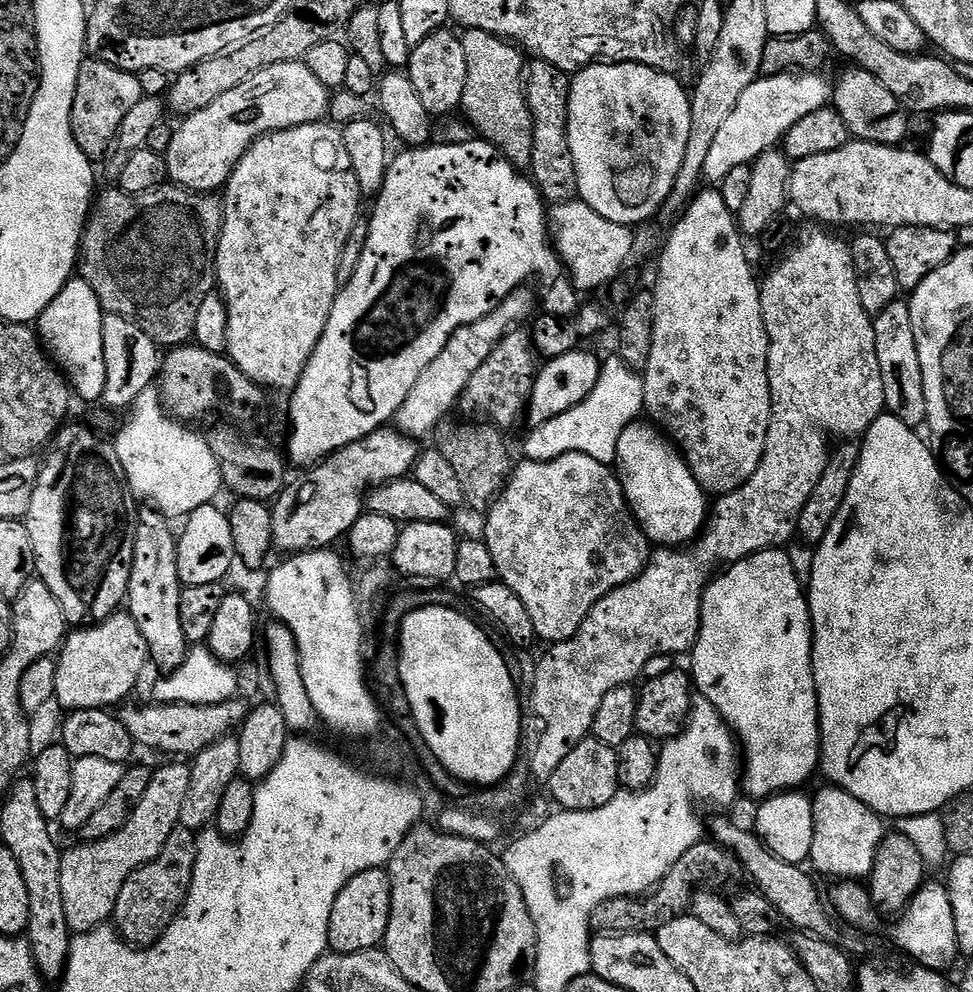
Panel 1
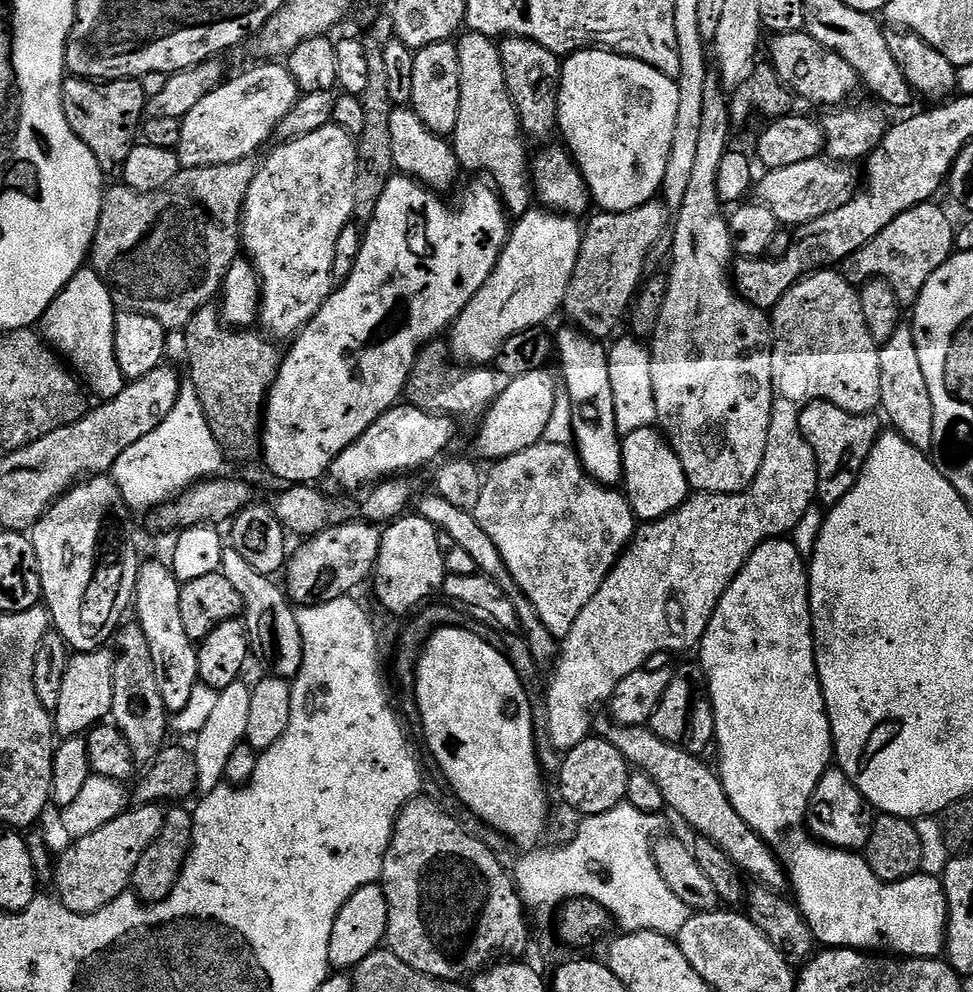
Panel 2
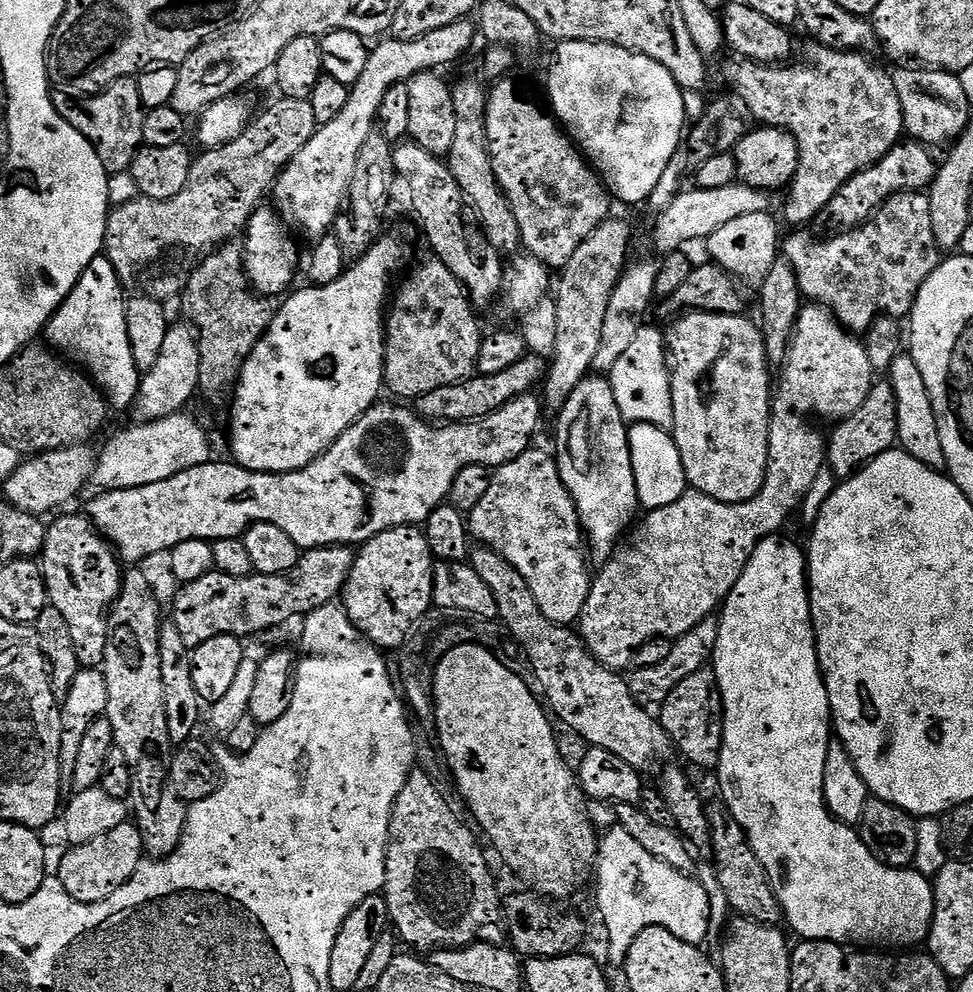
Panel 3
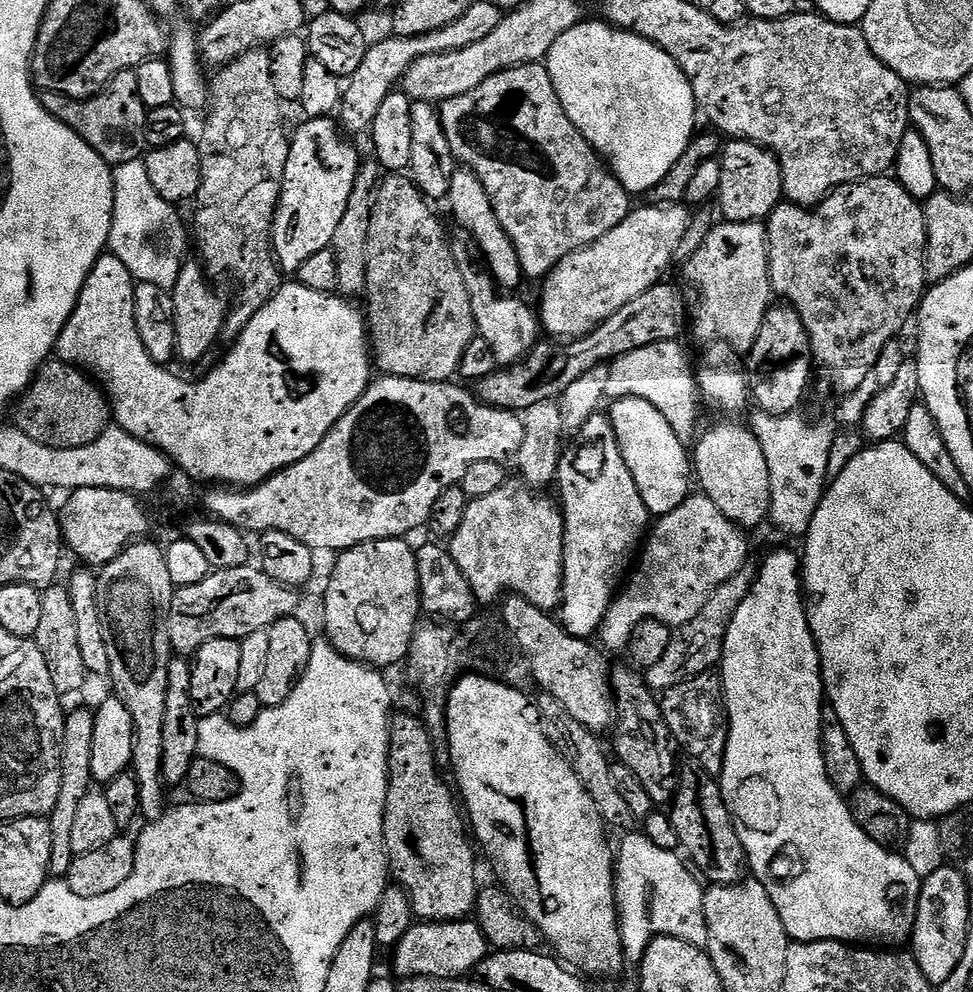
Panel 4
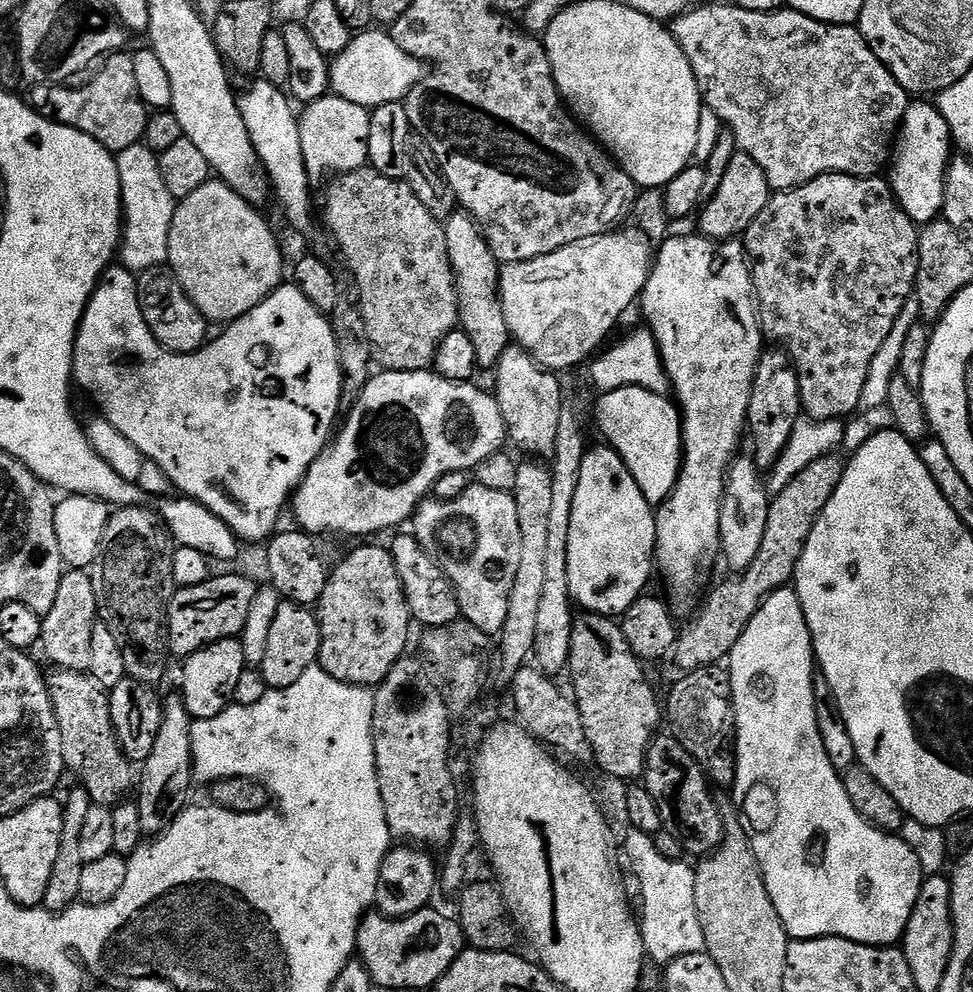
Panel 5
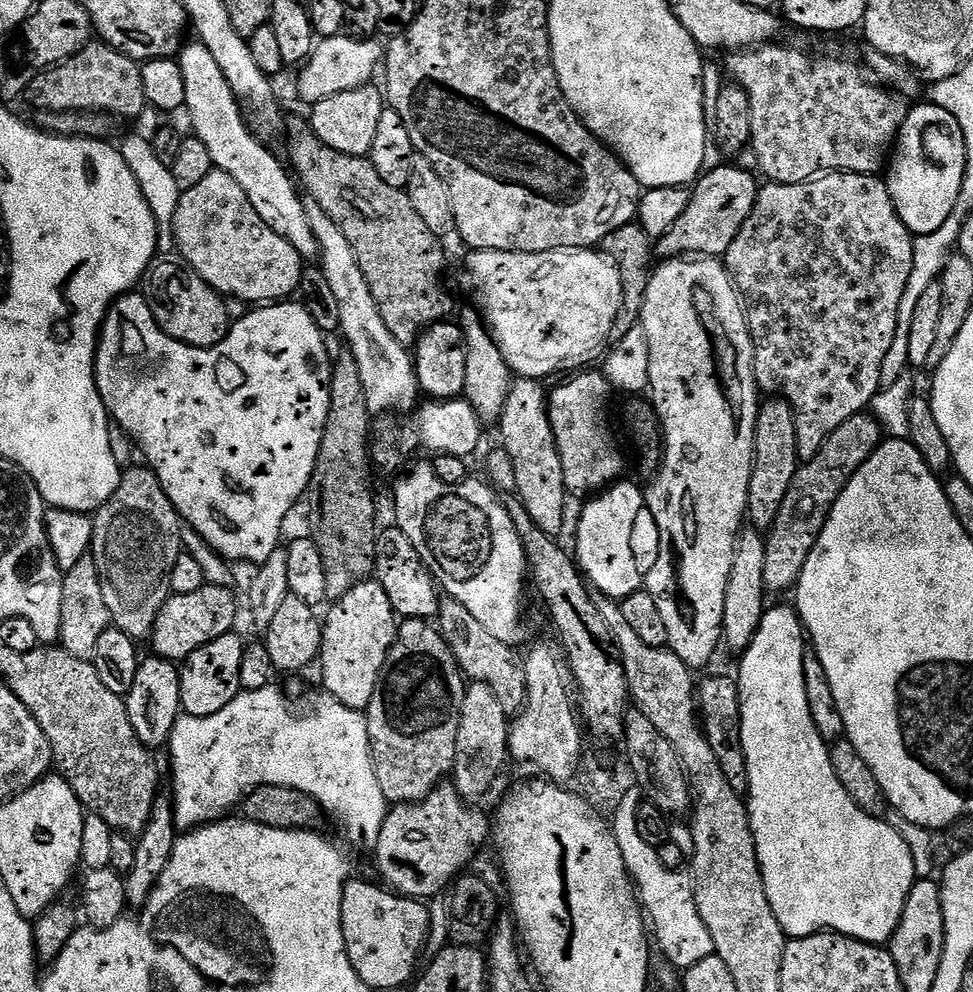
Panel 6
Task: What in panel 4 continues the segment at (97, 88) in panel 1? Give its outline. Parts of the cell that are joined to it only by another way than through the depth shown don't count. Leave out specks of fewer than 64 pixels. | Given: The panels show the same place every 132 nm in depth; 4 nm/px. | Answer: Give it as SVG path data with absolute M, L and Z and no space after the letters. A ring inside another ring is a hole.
M135 71L118 73L97 96L90 96L87 100L75 100L57 92L44 92L42 103L54 119L74 130L74 134L83 138L109 166L134 162L145 155L148 148L146 118L149 108L142 102L142 94L138 94Z

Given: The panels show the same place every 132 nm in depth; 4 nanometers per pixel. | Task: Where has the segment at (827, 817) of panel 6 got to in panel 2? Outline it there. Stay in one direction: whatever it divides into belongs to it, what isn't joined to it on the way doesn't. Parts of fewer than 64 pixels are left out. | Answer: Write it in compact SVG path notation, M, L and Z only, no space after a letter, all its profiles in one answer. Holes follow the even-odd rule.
M791 539L766 540L754 550L748 564L742 566L742 570L734 578L734 582L730 582L726 594L722 594L722 598L716 607L716 613L710 618L710 622L706 626L706 634L700 639L699 652L698 663L704 669L708 697L712 699L714 706L714 718L716 719L714 744L717 749L720 747L720 768L718 767L720 781L724 783L726 794L730 798L734 810L738 810L742 822L746 822L746 826L753 828L771 846L773 852L780 857L780 863L784 865L784 871L788 873L788 882L790 892L793 892L791 895L794 897L794 903L806 918L806 922L817 941L830 948L859 948L871 950L876 954L895 954L900 958L939 957L946 948L948 903L946 902L943 883L937 877L917 874L907 876L904 880L893 880L891 882L879 880L874 874L874 870L870 870L868 861L864 859L863 855L846 848L829 848L827 844L821 844L813 839L804 829L808 815L808 803L822 778L822 774L833 763L834 749L830 718L816 669L816 651L812 645L812 608L808 605L808 568L805 557L798 554L798 550L792 545Z

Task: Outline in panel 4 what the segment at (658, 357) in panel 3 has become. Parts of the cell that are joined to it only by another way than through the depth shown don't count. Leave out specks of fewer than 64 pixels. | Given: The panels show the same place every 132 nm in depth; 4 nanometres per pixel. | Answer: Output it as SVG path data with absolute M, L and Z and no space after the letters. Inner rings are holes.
M680 340L654 342L654 346L642 346L639 350L630 350L630 354L622 354L622 358L612 361L608 368L606 390L609 401L642 398L642 402L650 402L654 410L662 410L666 422L670 422L670 430L678 434L678 442L688 446L697 439L701 427L702 401L697 373L688 365L688 352L682 345Z

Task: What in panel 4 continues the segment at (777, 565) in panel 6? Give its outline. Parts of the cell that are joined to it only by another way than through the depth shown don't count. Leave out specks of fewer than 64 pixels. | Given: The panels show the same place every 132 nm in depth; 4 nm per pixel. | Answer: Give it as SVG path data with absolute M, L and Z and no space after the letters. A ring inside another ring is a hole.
M745 566L738 574L734 574L729 582L718 586L718 590L714 590L714 594L708 599L706 606L702 606L702 610L698 610L698 614L694 614L694 618L690 622L686 622L673 631L666 654L654 666L650 666L646 670L648 686L653 692L666 693L682 682L693 680L704 672L713 671L723 661L726 630L730 626L738 606L742 606L746 594L752 588L753 579L753 569L751 572L751 567Z

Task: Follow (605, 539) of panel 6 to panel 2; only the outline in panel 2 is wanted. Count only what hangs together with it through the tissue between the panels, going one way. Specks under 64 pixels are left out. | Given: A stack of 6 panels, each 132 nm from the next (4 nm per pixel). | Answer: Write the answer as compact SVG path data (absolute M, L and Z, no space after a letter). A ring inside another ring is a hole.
M572 326L561 334L560 340L564 344L576 344L576 352L561 354L559 372L562 387L568 395L570 436L574 441L574 451L593 480L605 486L619 485L624 479L624 463L620 449L621 433L614 414L614 390L610 390L608 348Z

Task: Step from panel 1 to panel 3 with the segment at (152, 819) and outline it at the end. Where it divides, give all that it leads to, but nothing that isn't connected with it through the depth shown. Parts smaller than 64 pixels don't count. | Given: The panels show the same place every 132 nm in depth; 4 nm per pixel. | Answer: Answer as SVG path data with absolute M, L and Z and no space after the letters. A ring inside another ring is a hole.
M132 822L114 826L114 830L109 830L107 834L102 834L91 842L73 844L67 850L69 852L60 860L58 879L66 894L83 904L102 902L110 898L110 894L114 894L118 886L126 886L126 882L130 882L134 870L138 870L141 860L146 856L140 829Z

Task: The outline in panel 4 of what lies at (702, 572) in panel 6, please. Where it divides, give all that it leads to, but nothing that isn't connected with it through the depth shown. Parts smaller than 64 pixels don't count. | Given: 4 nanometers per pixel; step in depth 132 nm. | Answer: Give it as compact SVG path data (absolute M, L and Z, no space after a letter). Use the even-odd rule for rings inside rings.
M760 222L717 223L706 238L706 242L683 265L682 270L688 275L689 282L696 287L696 304L694 300L694 311L690 316L690 332L704 344L725 340L728 344L736 344L740 354L748 353L754 346L754 338L758 338L762 318L766 318L774 300L772 283L768 277L768 234L765 225Z

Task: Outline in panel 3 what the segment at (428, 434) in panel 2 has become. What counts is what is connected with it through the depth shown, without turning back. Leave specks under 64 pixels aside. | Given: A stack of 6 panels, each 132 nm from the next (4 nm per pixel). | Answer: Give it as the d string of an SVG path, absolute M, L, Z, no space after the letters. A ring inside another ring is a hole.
M525 354L514 366L502 370L498 374L485 376L473 374L467 380L441 386L439 390L430 390L430 394L422 394L414 402L415 411L419 412L429 422L447 422L463 424L470 420L481 420L494 414L504 404L509 404L514 398L529 395L532 387L539 385L545 379L545 357Z

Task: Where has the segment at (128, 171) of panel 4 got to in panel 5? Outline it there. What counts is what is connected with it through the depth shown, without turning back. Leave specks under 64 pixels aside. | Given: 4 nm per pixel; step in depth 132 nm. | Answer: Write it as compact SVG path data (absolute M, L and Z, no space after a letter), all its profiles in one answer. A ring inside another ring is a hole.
M142 142L117 153L115 157L124 204L121 263L128 271L136 274L146 269L163 267L169 256L170 224L178 201L163 181L159 157Z

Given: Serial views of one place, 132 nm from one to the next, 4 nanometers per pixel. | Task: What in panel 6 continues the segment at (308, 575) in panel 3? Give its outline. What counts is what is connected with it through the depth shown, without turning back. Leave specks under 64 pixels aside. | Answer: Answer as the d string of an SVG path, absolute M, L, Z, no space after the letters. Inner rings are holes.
M205 583L203 588L194 590L194 594L169 595L168 601L158 610L152 624L151 651L163 660L183 662L190 654L194 654L194 650L233 631L237 626L236 600L232 593L234 592L231 587Z

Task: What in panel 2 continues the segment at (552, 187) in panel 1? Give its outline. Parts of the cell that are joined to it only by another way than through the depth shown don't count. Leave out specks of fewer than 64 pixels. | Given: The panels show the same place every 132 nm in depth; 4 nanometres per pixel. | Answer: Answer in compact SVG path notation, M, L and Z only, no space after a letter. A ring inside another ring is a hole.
M505 36L499 41L498 47L502 58L502 70L506 74L506 90L510 90L510 98L514 102L516 113L520 115L520 126L525 137L531 141L532 139L546 139L551 132L555 133L558 128L556 115L558 114L558 94L560 93L561 57L555 52L538 46L538 42L521 36Z

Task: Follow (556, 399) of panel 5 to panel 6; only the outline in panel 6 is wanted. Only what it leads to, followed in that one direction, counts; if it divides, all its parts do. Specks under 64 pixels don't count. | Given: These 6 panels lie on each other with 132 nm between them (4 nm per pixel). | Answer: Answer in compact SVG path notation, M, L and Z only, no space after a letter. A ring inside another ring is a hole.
M513 379L506 406L502 406L498 421L498 444L506 450L506 454L510 454L516 477L515 495L519 496L522 506L526 506L526 514L534 518L534 526L538 526L538 530L556 538L564 528L564 507L570 503L570 497L564 481L562 458L558 458L558 446L550 426L549 393L546 388L544 392L544 386L539 380Z

